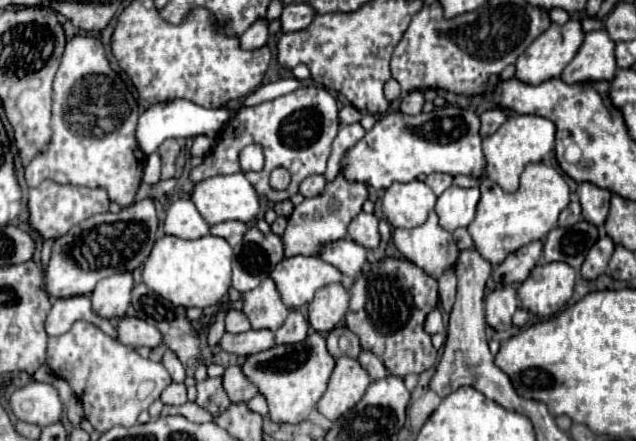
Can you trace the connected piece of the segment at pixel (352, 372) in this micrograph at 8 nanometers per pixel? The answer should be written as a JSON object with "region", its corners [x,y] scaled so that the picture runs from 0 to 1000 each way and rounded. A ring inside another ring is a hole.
{"region":[[[535,807],[516,862],[516,880],[497,916],[500,934],[516,952],[535,948],[535,939],[560,921],[582,866],[585,862],[579,857],[575,839],[563,825],[563,816],[550,807]]]}

